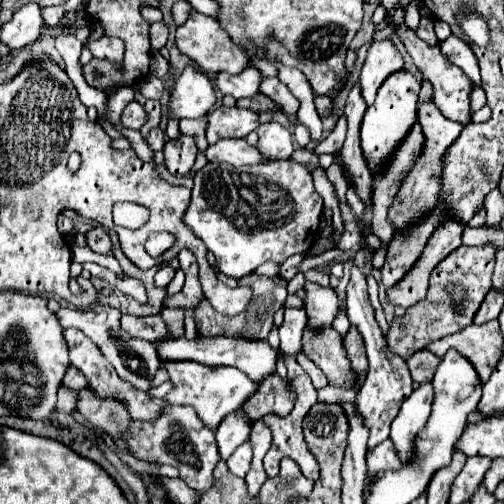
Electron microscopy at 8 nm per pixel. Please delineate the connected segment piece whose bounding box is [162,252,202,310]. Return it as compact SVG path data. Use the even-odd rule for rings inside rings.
M180 252L178 260L180 260L180 268L186 274L184 288L174 296L166 296L162 300L162 306L164 308L194 310L202 302L202 288L200 288L200 282L198 282L198 266L194 264L194 256L190 252Z

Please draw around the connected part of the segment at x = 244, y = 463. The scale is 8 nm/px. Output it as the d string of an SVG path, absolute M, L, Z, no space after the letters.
M246 442L246 444L242 444L242 446L228 458L226 464L228 464L230 472L234 472L236 476L244 478L246 472L250 470L250 460L252 460L252 444Z

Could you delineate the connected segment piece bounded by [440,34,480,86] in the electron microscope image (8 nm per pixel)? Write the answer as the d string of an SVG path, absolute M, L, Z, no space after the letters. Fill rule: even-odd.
M448 36L444 42L440 42L442 46L442 54L456 66L460 66L468 76L470 80L480 86L480 70L478 70L478 60L472 52L472 48L468 46L466 40L458 38L458 36Z

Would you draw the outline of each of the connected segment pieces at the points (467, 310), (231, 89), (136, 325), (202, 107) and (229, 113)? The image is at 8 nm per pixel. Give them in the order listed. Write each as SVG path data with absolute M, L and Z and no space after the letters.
M460 246L448 254L430 276L430 288L422 302L406 310L402 318L394 318L388 332L388 348L402 356L410 358L414 352L424 350L426 344L440 340L448 334L456 334L462 328L472 324L474 314L478 312L484 296L490 292L492 270L494 270L494 246Z
M248 66L244 72L240 72L236 76L228 74L228 72L218 72L216 78L214 78L214 86L222 94L230 94L230 96L234 96L238 100L238 98L254 96L258 92L260 80L262 80L260 70Z
M124 316L122 318L122 328L130 332L130 336L138 336L148 342L162 342L170 338L168 326L162 320L162 316L146 316L146 318L136 318L136 316Z
M188 66L172 90L166 118L200 118L208 114L214 102L216 94L212 82L200 70Z
M220 106L208 114L206 138L214 144L220 138L244 138L258 126L258 114L242 108Z

